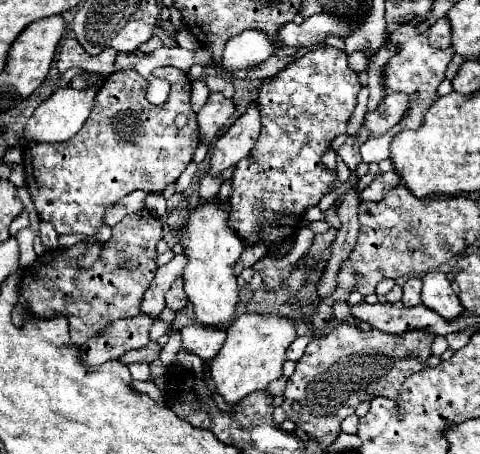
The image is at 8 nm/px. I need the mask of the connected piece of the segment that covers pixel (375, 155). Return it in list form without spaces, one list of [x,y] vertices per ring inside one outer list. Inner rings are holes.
[[[387,130],[381,136],[369,136],[367,142],[361,146],[361,156],[363,162],[371,164],[371,162],[381,162],[385,158],[389,158],[389,148],[391,148],[391,140],[395,138],[395,130]]]

